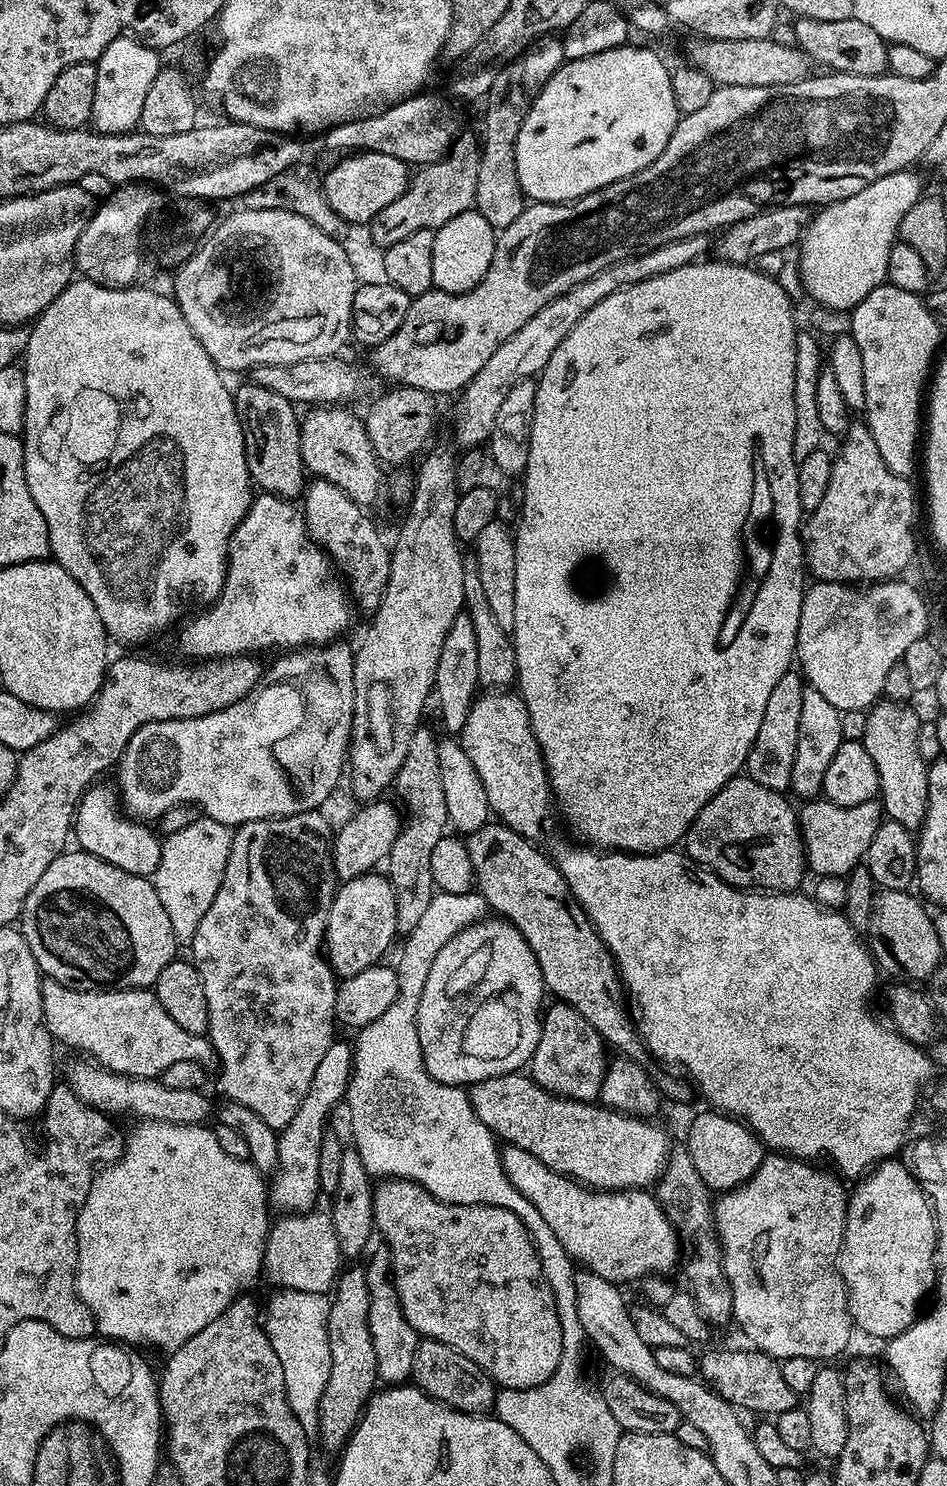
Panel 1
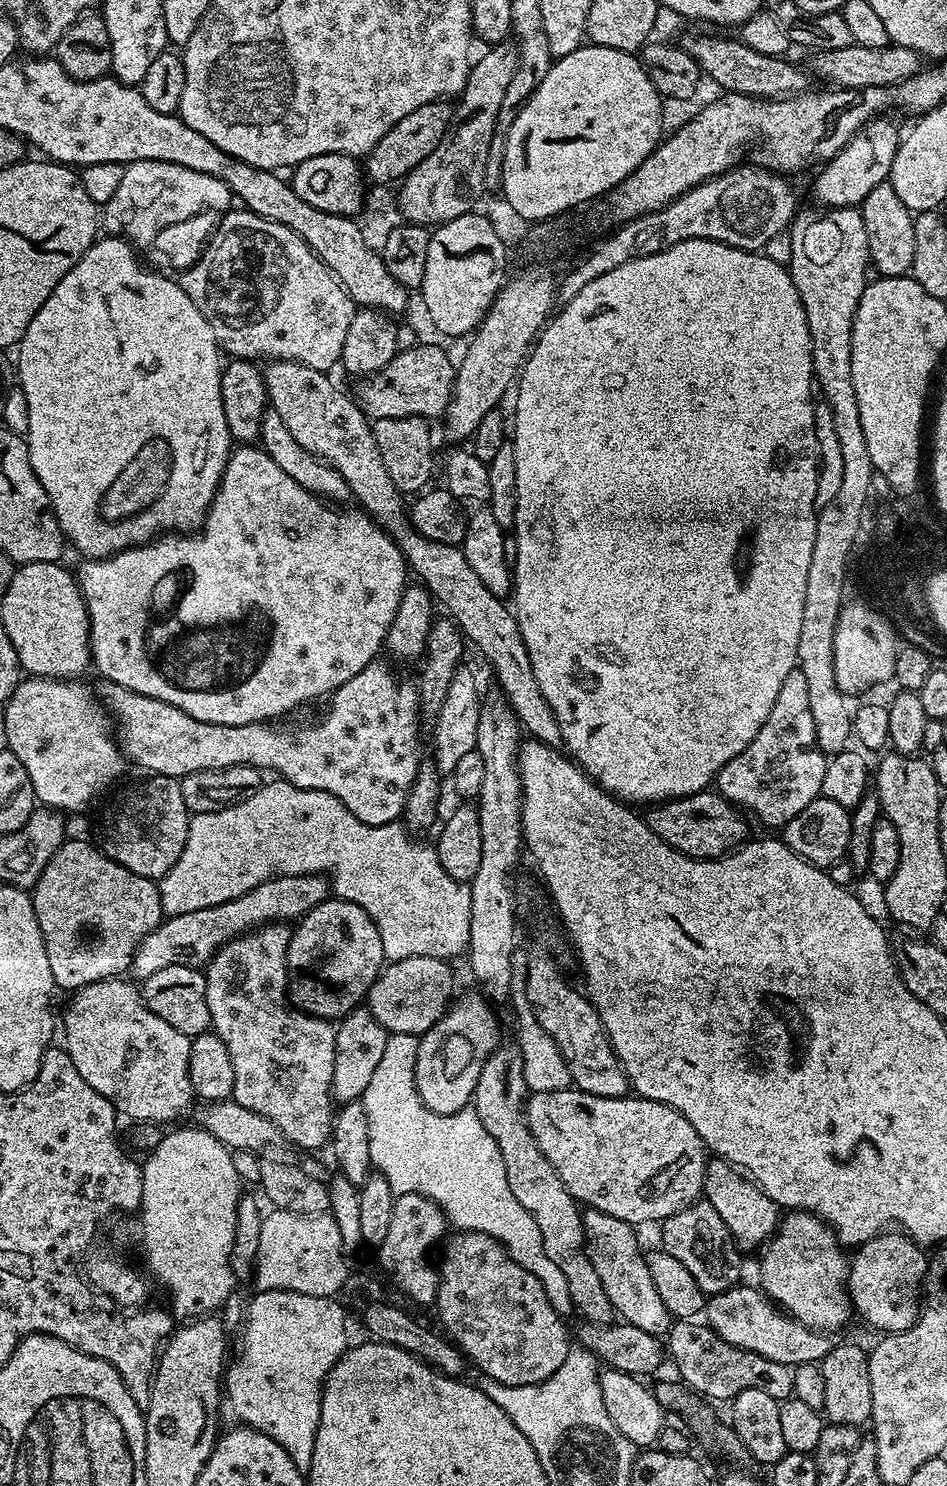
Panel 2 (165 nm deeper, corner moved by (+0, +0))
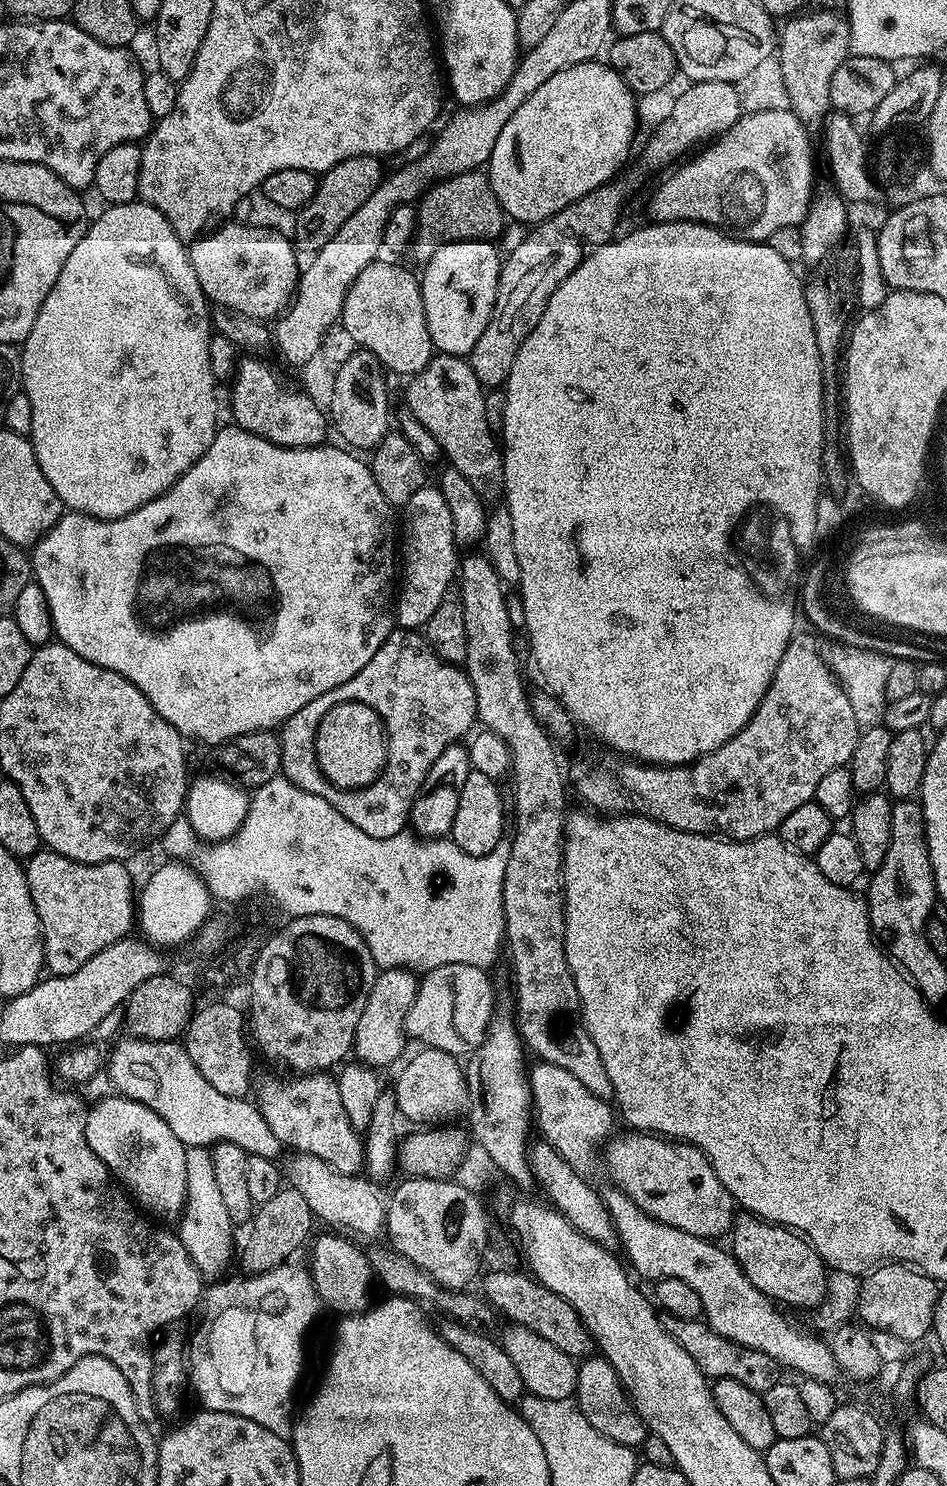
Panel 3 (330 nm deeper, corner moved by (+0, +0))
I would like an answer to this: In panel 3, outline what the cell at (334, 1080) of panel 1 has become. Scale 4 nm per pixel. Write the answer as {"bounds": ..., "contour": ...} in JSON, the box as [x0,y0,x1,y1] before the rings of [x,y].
{"bounds":[352,968,417,1070],"contour":[[[386,968],[377,975],[370,998],[366,998],[362,1018],[358,1018],[358,1030],[352,1043],[352,1052],[359,1063],[384,1070],[387,1064],[394,1063],[403,1054],[406,1041],[404,1023],[416,997],[417,983],[417,973],[407,968]]]}

